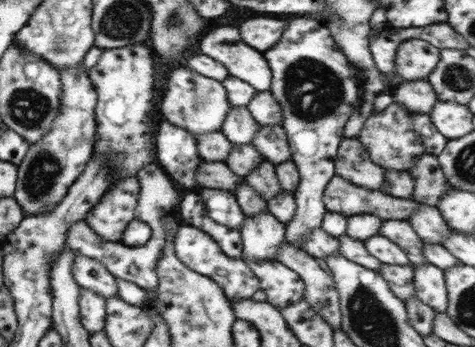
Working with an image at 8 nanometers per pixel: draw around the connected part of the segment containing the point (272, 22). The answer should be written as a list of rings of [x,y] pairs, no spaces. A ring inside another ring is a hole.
[[[280,16],[248,18],[240,24],[240,30],[244,30],[242,38],[244,38],[244,42],[248,42],[248,46],[263,53],[278,42],[284,30],[284,22],[285,20],[280,20]]]

